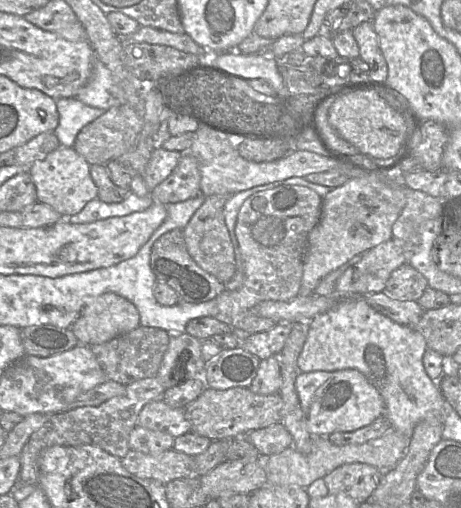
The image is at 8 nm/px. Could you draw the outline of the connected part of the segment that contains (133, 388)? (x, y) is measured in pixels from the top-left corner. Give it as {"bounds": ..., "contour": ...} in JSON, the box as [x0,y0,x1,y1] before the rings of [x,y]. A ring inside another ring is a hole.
{"bounds":[18,377,165,486],"contour":[[[157,377],[144,378],[126,385],[123,395],[113,397],[100,405],[65,409],[51,414],[47,422],[29,437],[19,455],[21,470],[18,484],[39,486],[40,456],[51,446],[98,446],[122,459],[130,450],[129,436],[138,425],[142,408],[149,402],[162,399],[165,391]]]}

